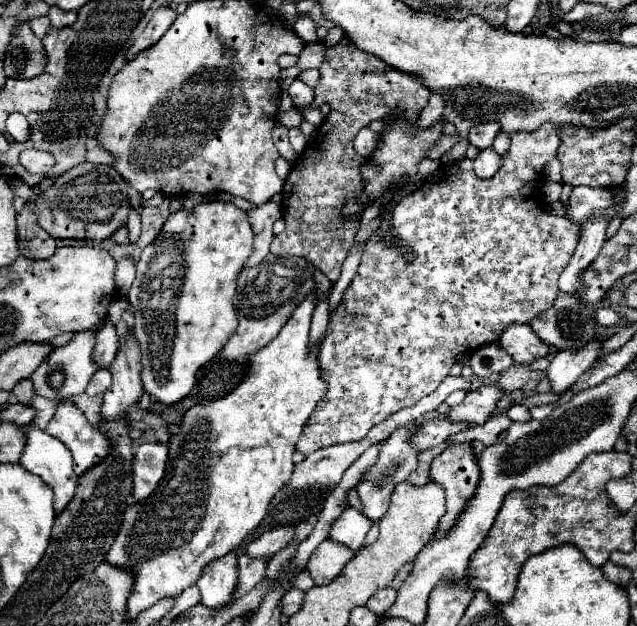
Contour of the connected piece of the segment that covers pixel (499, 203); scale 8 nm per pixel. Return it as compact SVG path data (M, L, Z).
M544 124L540 130L536 132L514 132L512 134L512 144L508 148L508 152L502 156L502 168L488 180L482 180L474 174L472 170L472 160L464 158L460 162L454 164L444 164L438 168L436 174L432 174L424 186L408 196L404 196L400 202L394 204L394 208L390 210L388 222L386 222L386 238L382 236L384 228L376 228L370 238L366 240L364 252L362 252L362 262L360 268L352 280L352 284L344 290L342 302L336 306L336 310L330 312L330 322L328 322L328 330L326 336L320 344L318 350L318 362L324 374L324 380L328 384L328 392L326 396L318 402L314 414L308 418L300 440L296 442L296 450L304 456L310 456L316 450L322 450L326 446L332 444L344 444L344 442L354 442L360 440L368 434L368 430L376 424L380 424L382 420L386 420L390 414L406 408L406 406L414 406L420 398L428 396L430 392L434 392L438 388L438 384L448 376L452 364L456 362L458 354L466 354L478 346L496 342L498 334L510 324L510 322L518 322L518 324L528 324L538 312L546 310L552 306L556 294L558 294L558 276L562 274L562 270L566 268L574 246L578 244L580 238L580 226L574 222L566 222L564 216L554 216L552 212L548 212L548 206L542 198L542 184L544 184L544 168L546 164L556 158L556 150L560 146L560 138L558 132Z

